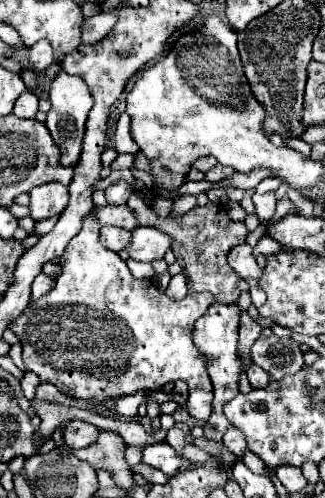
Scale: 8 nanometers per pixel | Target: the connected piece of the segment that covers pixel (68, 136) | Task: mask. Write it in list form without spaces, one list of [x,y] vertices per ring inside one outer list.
[[[61,70],[55,80],[51,82],[51,90],[49,90],[49,100],[51,100],[51,110],[47,112],[47,122],[45,126],[49,128],[55,144],[61,150],[61,162],[65,166],[75,166],[81,154],[81,142],[83,142],[83,134],[85,134],[85,122],[87,122],[87,114],[93,106],[93,98],[87,90],[87,84],[83,82],[83,78],[79,76],[71,76],[65,70]]]

